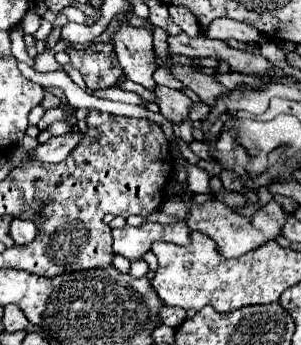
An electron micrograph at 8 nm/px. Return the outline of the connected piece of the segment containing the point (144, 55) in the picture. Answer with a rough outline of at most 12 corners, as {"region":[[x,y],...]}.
{"region":[[127,17],[111,35],[125,77],[153,89],[153,33]]}

